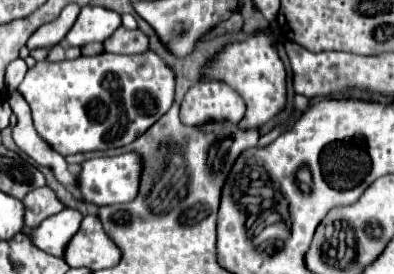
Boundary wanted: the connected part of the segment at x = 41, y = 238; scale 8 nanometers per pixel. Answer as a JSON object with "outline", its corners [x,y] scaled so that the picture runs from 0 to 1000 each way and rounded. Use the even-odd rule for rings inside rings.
{"outline":[[[157,763],[152,777],[142,777],[142,785],[122,792],[117,807],[107,807],[96,828],[86,828],[86,836],[61,828],[56,843],[76,865],[76,880],[96,909],[107,909],[107,916],[117,916],[137,938],[157,938],[162,901],[178,880],[178,865],[188,865],[188,850],[198,843],[203,807],[208,807],[203,770]]]}

